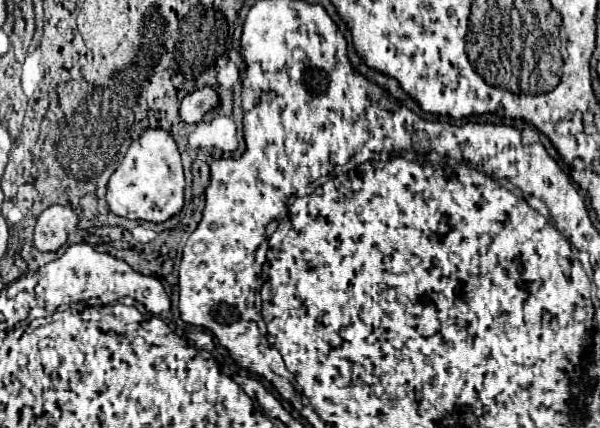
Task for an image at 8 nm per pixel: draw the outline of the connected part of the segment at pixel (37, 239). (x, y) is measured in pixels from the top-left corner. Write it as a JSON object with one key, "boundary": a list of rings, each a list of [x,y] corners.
{"boundary":[[[49,206],[37,218],[33,246],[41,252],[57,252],[67,242],[67,236],[75,230],[77,222],[79,218],[71,208]]]}

